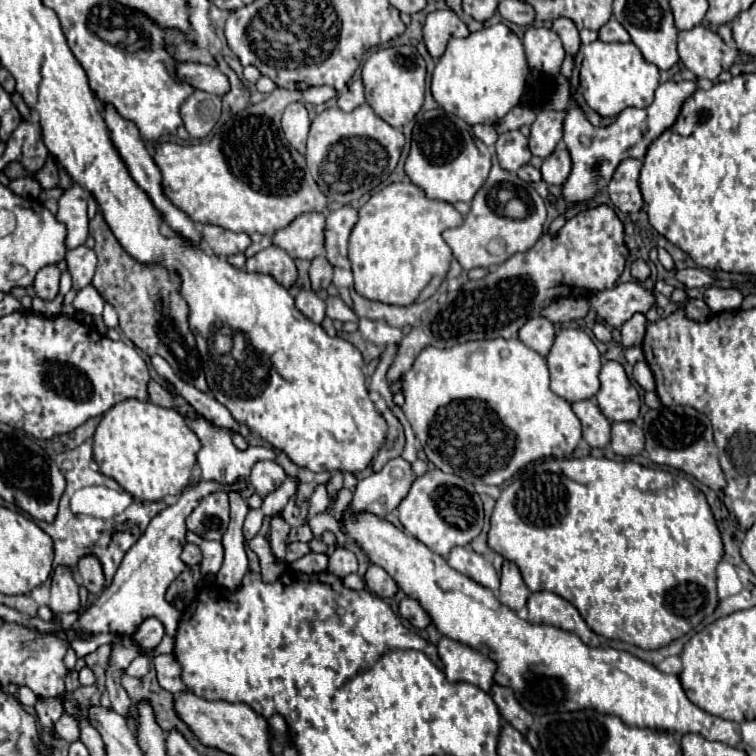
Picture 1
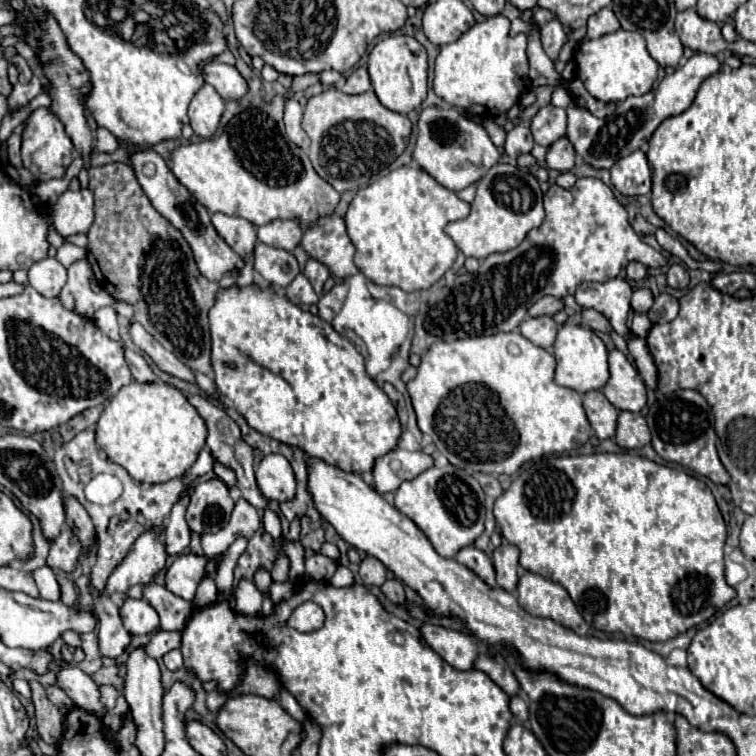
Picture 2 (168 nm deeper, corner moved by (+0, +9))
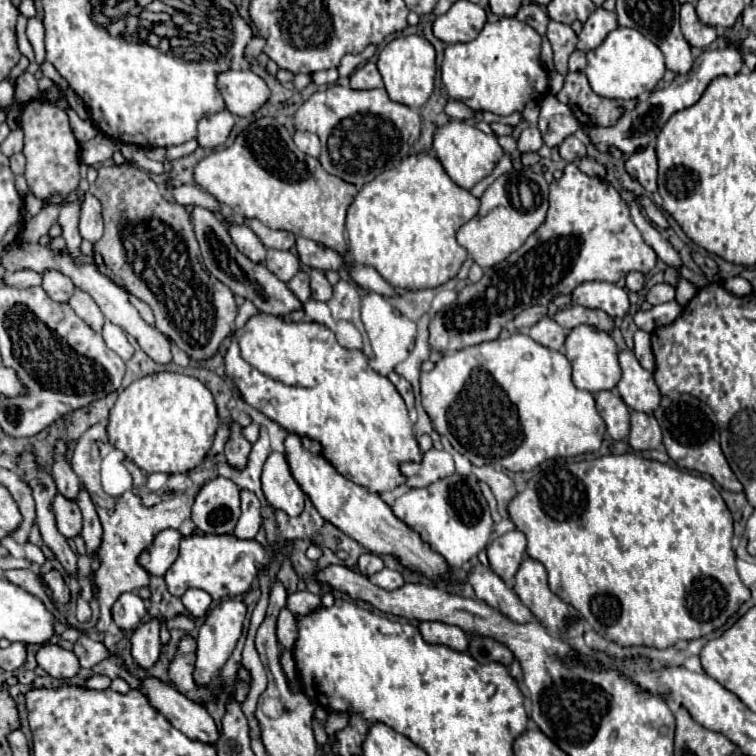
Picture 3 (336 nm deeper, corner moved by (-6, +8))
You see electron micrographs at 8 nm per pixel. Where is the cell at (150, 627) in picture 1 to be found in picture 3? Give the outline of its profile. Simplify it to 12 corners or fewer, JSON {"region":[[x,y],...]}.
{"region":[[123,593],[111,607],[119,629],[133,631],[147,615],[137,593]]}

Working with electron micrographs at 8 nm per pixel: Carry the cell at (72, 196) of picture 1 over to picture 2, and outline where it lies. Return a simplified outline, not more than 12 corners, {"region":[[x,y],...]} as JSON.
{"region":[[67,190],[51,210],[63,238],[85,234],[93,194]]}

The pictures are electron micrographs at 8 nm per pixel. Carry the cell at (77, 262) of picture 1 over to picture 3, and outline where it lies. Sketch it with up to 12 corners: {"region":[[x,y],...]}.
{"region":[[85,291],[69,305],[91,329],[101,333],[105,317]]}

